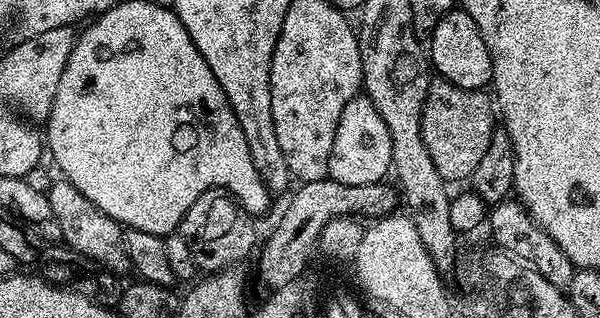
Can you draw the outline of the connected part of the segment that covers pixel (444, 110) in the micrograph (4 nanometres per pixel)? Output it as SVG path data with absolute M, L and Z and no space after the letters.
M440 78L430 83L421 115L421 133L423 143L431 154L431 162L435 162L435 170L439 170L446 182L468 181L472 177L487 146L491 146L493 131L495 104L488 91L463 90Z

